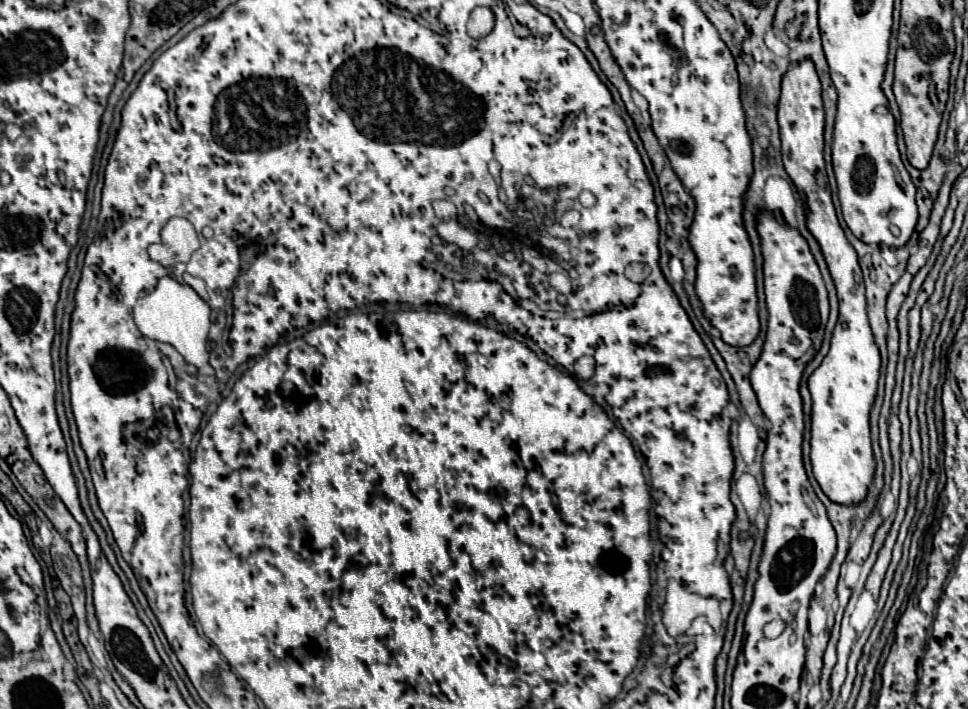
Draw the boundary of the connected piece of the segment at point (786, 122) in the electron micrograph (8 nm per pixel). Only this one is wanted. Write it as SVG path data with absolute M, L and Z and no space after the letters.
M803 60L783 76L779 98L779 126L783 140L783 164L807 206L807 228L815 236L825 256L827 268L839 296L839 320L833 330L831 350L823 364L811 374L809 390L813 398L811 414L811 464L821 490L835 504L861 504L875 474L875 458L869 436L869 412L877 396L881 368L879 348L873 340L865 312L865 286L857 252L839 226L823 160L823 102L821 82L813 62Z

